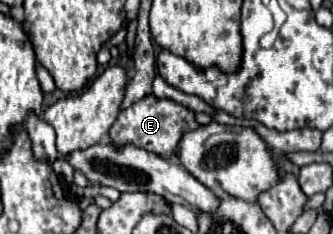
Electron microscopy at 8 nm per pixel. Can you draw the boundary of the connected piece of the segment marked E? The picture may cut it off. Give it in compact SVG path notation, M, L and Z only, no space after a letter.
M144 96L142 100L134 102L130 108L120 110L118 120L114 122L114 126L110 128L110 140L116 146L124 146L124 144L134 144L136 148L154 152L162 158L176 158L176 150L178 150L178 142L180 138L190 132L196 130L200 124L196 122L196 114L174 102L174 100L160 100L156 96Z

